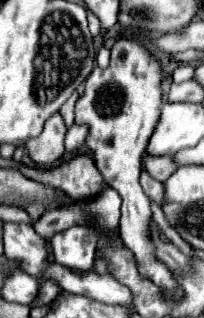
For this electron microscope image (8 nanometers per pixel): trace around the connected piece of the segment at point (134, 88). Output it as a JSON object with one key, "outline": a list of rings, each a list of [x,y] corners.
{"outline":[[[120,38],[112,46],[110,66],[106,70],[94,68],[86,80],[86,90],[76,104],[76,122],[88,124],[90,132],[86,136],[86,146],[92,150],[92,158],[108,180],[108,186],[120,192],[122,198],[122,218],[120,218],[120,238],[134,252],[142,274],[166,288],[168,294],[176,290],[170,268],[154,256],[154,244],[148,238],[150,206],[148,196],[140,188],[142,154],[154,132],[160,116],[162,104],[162,72],[158,60],[146,50],[144,44],[136,40]]]}

